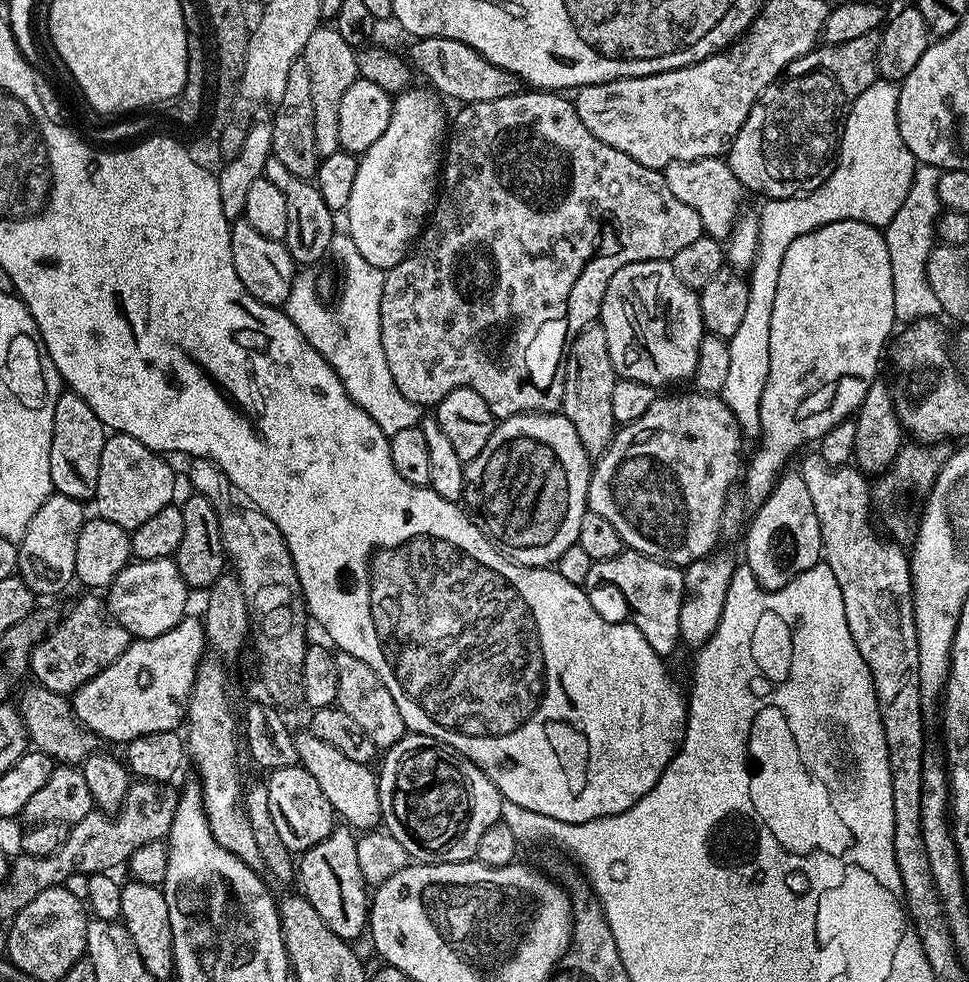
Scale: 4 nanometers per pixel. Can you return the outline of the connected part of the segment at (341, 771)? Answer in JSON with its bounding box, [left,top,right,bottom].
[294,730,381,832]

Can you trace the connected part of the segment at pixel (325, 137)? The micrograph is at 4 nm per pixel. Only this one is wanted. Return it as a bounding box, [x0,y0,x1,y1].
[302,26,358,158]

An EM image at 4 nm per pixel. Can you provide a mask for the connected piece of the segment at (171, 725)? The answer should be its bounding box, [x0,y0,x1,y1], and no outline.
[72,615,205,746]

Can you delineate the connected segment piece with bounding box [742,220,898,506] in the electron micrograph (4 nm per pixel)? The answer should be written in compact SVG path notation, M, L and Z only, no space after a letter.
M843 220L830 222L818 230L810 230L810 234L802 234L802 238L794 238L786 250L786 258L782 258L782 270L778 270L778 290L774 293L774 310L770 314L770 374L766 378L766 390L762 390L760 399L760 445L752 456L752 461L747 461L742 472L742 495L749 505L759 506L770 494L782 473L785 471L788 459L799 450L803 444L819 442L823 436L840 423L847 421L860 408L862 398L866 398L866 390L877 383L876 371L880 368L880 355L885 355L886 345L893 335L892 327L897 327L898 321L894 310L894 280L891 278L890 253L884 241L884 233L877 225L867 224L861 220Z

